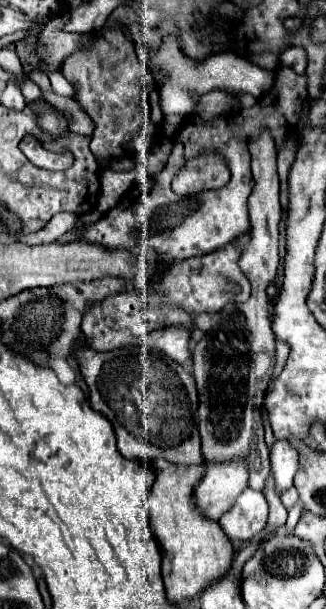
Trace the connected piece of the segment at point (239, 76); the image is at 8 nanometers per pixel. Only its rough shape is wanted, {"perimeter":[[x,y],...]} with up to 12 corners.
{"perimeter":[[167,35],[151,55],[161,109],[189,115],[209,91],[265,95],[273,77],[233,51],[191,59]]}

